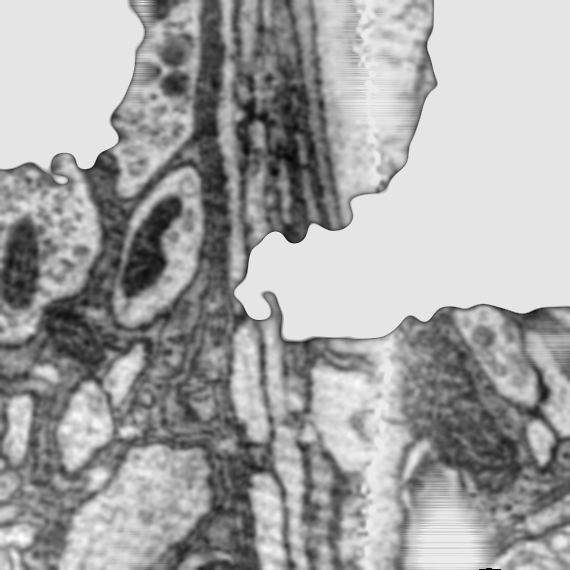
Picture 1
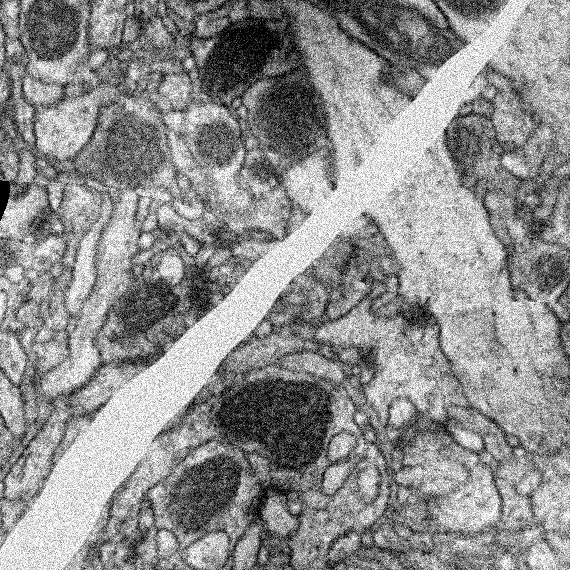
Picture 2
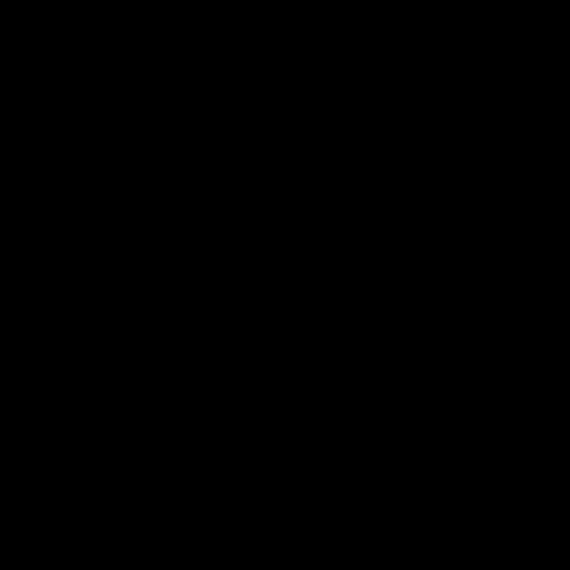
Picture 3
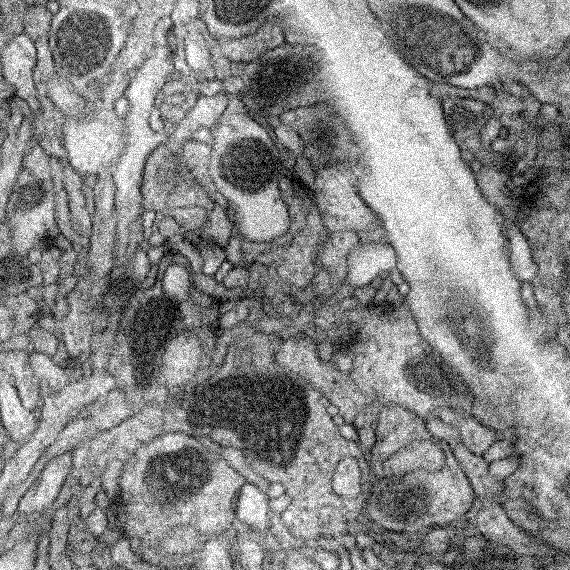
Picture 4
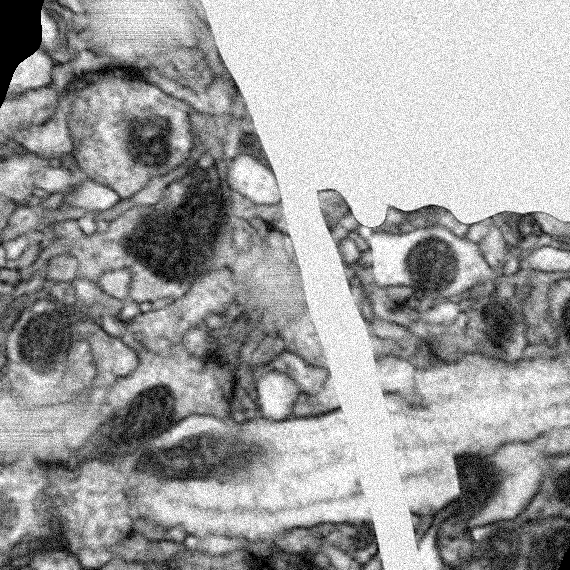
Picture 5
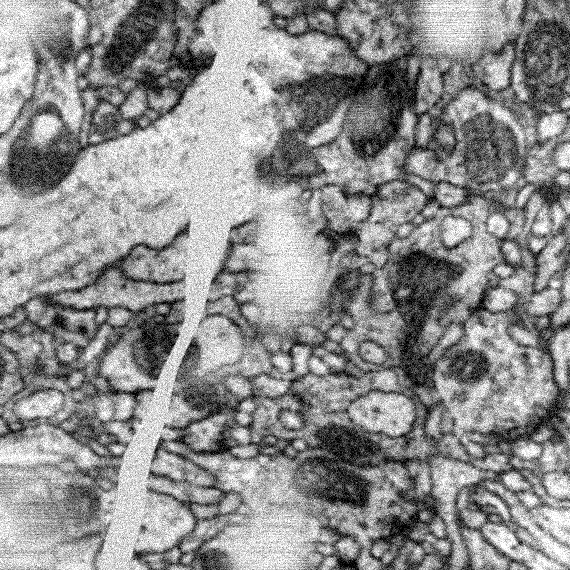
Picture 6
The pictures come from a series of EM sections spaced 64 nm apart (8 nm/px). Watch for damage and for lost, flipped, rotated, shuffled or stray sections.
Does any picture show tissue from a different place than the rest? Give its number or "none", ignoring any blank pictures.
1

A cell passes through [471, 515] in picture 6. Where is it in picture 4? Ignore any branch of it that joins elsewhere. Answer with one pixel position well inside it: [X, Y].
[283, 426]

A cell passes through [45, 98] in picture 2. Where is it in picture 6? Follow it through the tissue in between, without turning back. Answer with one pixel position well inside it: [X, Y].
[75, 562]

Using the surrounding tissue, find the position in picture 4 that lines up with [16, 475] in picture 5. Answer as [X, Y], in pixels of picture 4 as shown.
[542, 482]

